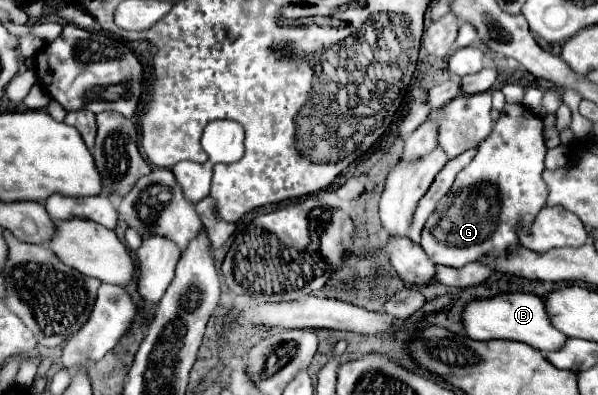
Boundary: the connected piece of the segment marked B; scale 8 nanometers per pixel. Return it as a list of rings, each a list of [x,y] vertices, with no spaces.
[[[505,293],[491,299],[471,301],[463,311],[463,325],[471,339],[477,341],[491,341],[491,339],[507,339],[507,341],[519,341],[527,343],[543,353],[557,351],[563,347],[563,341],[567,341],[567,335],[563,335],[559,329],[555,329],[549,321],[545,301],[537,295],[529,293]]]

